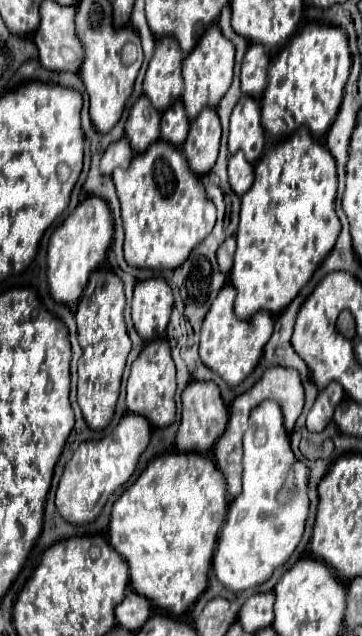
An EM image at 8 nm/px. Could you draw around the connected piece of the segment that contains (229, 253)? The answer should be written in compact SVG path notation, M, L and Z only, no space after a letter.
M227 237L217 251L217 263L219 263L219 271L223 271L223 275L227 275L231 271L233 255L235 255L235 237Z

